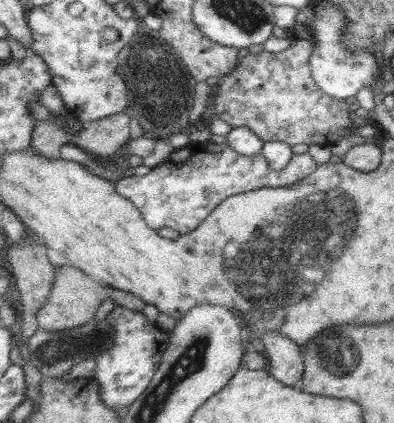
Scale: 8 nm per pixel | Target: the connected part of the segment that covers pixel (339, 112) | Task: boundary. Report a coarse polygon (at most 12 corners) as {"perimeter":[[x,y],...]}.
{"perimeter":[[314,43],[247,54],[213,113],[263,142],[356,134],[311,76]]}

